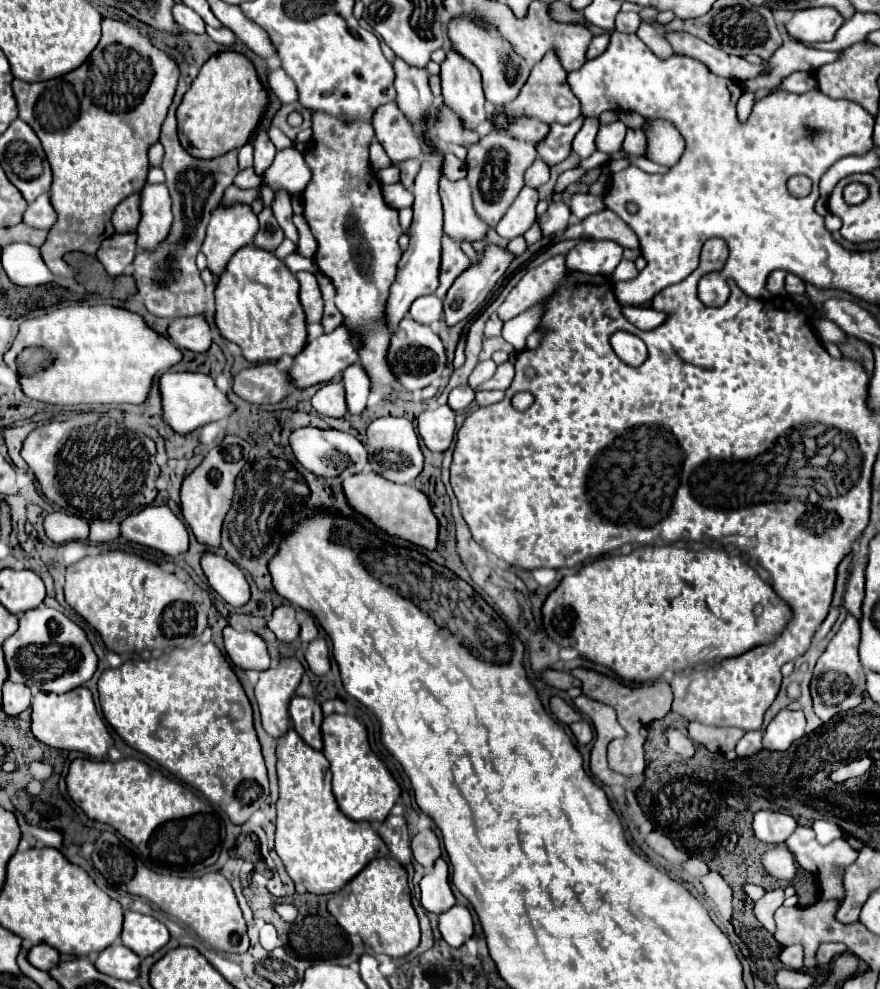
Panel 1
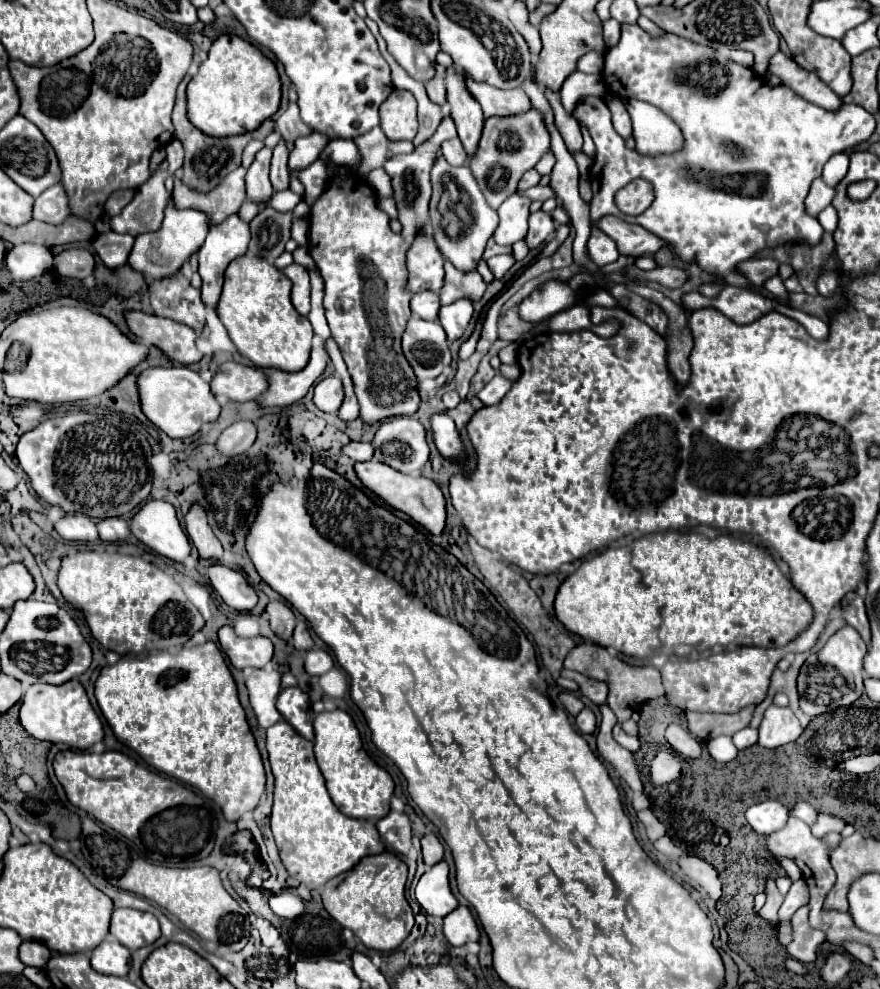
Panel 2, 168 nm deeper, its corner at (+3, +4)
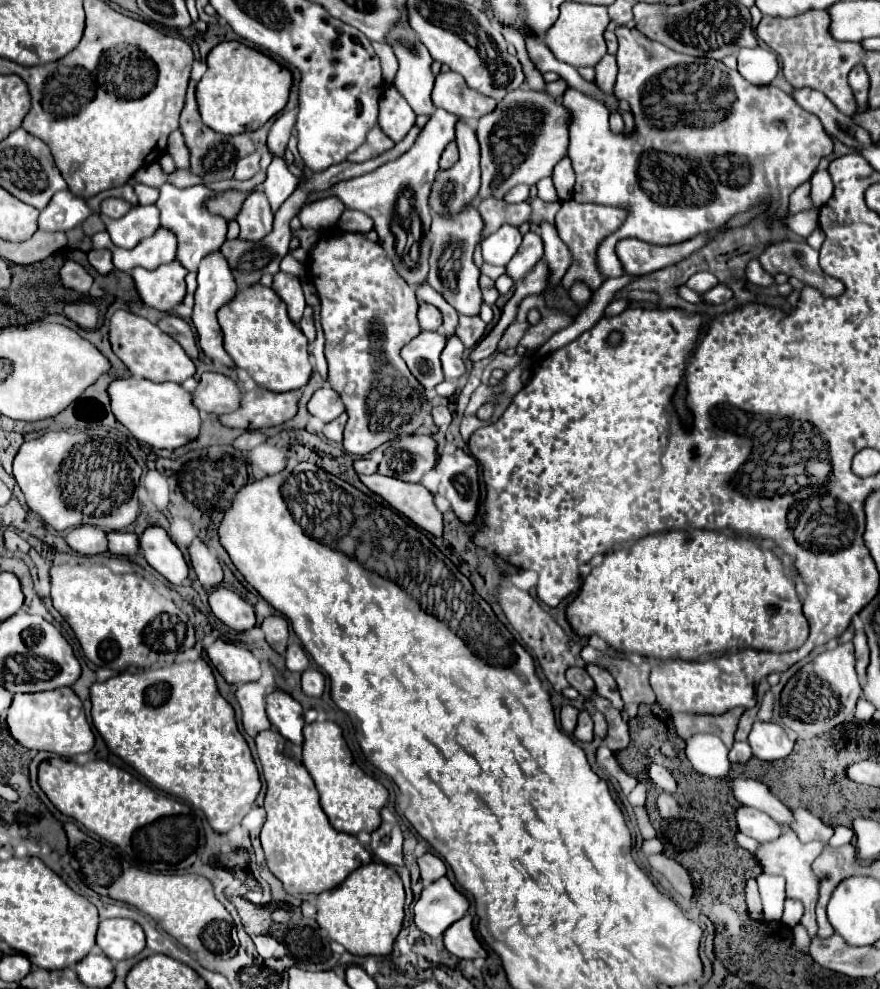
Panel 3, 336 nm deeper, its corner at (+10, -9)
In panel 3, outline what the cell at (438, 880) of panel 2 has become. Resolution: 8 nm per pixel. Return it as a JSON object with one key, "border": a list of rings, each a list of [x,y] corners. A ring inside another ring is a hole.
{"border":[[[439,878],[427,886],[413,906],[417,928],[433,938],[441,938],[451,922],[461,920],[467,910],[469,898],[461,894],[449,878]]]}

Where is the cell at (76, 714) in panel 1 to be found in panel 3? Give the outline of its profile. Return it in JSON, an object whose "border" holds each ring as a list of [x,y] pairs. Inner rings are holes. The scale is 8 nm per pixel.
{"border":[[[55,688],[35,694],[17,694],[9,706],[7,726],[13,738],[31,750],[49,750],[63,758],[85,754],[93,748],[93,732],[87,724],[83,704],[71,688]]]}

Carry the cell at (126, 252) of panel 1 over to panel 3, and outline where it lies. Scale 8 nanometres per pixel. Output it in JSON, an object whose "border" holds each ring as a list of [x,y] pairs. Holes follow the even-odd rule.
{"border":[[[89,250],[89,264],[99,272],[99,274],[109,274],[113,270],[111,262],[111,252],[109,250]]]}

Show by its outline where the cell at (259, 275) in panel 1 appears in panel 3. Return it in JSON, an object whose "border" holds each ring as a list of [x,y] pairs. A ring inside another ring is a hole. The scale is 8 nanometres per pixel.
{"border":[[[255,284],[239,292],[233,302],[219,310],[219,324],[225,334],[225,350],[235,366],[245,370],[261,388],[271,392],[291,392],[303,388],[311,376],[313,366],[309,360],[307,338],[297,324],[287,316],[285,304],[273,294],[271,288]]]}

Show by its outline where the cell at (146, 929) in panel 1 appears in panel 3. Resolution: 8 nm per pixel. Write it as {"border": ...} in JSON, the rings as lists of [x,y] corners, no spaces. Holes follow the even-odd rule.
{"border":[[[129,918],[101,920],[96,944],[89,954],[105,954],[113,962],[137,956],[145,948],[143,928]]]}

